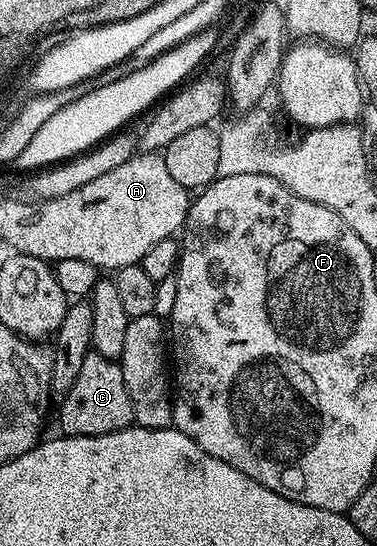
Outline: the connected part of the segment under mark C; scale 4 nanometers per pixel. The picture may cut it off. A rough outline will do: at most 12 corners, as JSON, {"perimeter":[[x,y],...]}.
{"perimeter":[[92,351],[59,405],[69,439],[134,424],[120,364]]}

